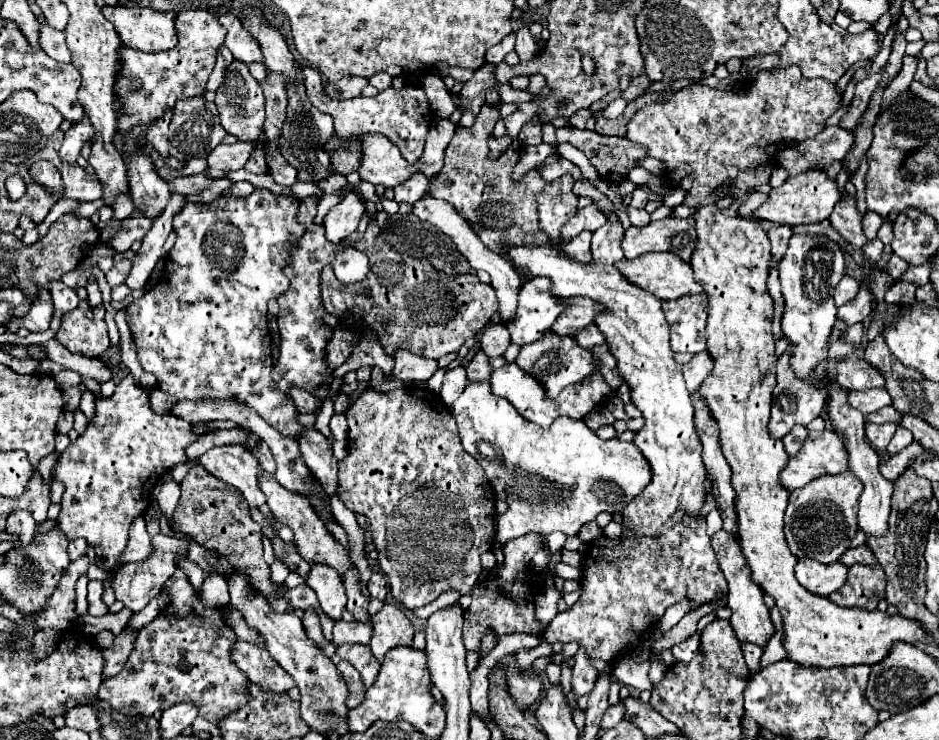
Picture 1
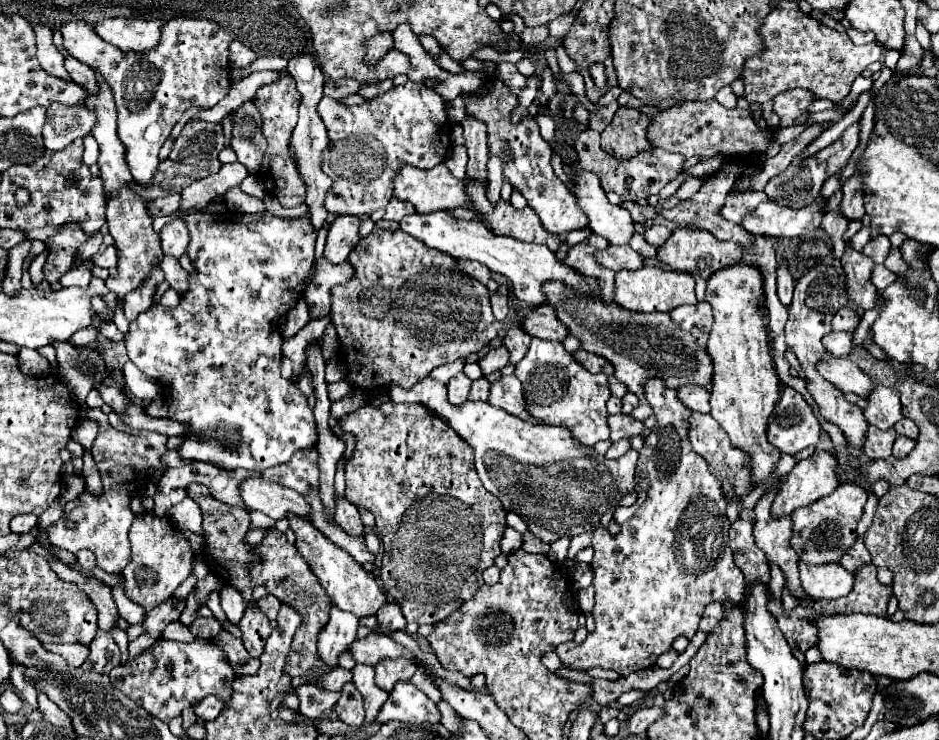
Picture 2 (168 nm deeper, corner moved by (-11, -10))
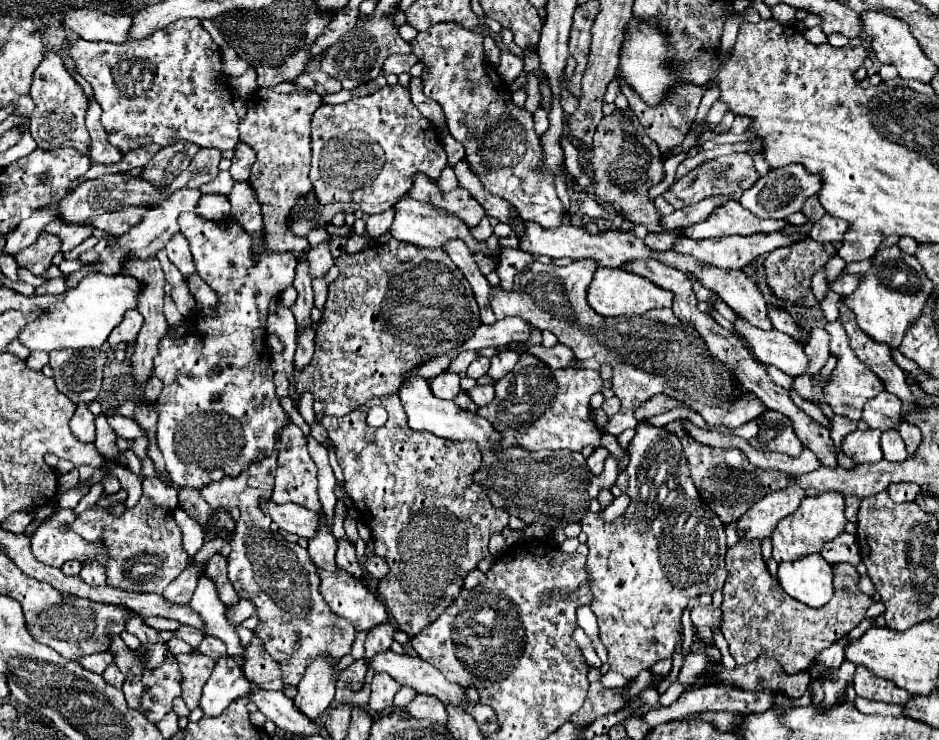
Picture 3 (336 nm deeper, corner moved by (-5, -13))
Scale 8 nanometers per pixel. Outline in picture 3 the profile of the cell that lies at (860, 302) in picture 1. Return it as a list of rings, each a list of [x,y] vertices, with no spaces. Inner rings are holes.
[[[825,328],[811,330],[811,340],[805,346],[805,354],[809,358],[807,376],[815,376],[829,358],[829,334]]]

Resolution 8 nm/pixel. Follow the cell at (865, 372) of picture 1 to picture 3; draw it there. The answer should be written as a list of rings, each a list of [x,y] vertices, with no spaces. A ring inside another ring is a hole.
[[[737,318],[733,322],[737,336],[747,340],[755,358],[765,366],[775,366],[789,376],[801,376],[807,368],[807,356],[803,346],[779,330],[759,330],[747,320]]]

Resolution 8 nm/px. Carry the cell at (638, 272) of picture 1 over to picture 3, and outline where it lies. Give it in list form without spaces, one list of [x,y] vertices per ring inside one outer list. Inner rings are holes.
[[[599,266],[599,270],[595,270],[591,286],[587,288],[587,304],[593,310],[597,310],[597,314],[601,316],[633,316],[633,314],[645,314],[651,308],[671,308],[673,294],[661,290],[643,276],[631,274],[627,270],[611,270]]]

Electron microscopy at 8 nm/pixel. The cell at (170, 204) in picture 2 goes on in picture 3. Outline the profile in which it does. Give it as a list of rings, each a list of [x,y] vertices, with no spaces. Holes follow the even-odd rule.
[[[131,206],[131,208],[119,208],[115,212],[103,212],[95,218],[87,218],[87,226],[91,228],[99,228],[105,234],[117,236],[127,232],[131,226],[135,226],[149,208],[147,206]]]

